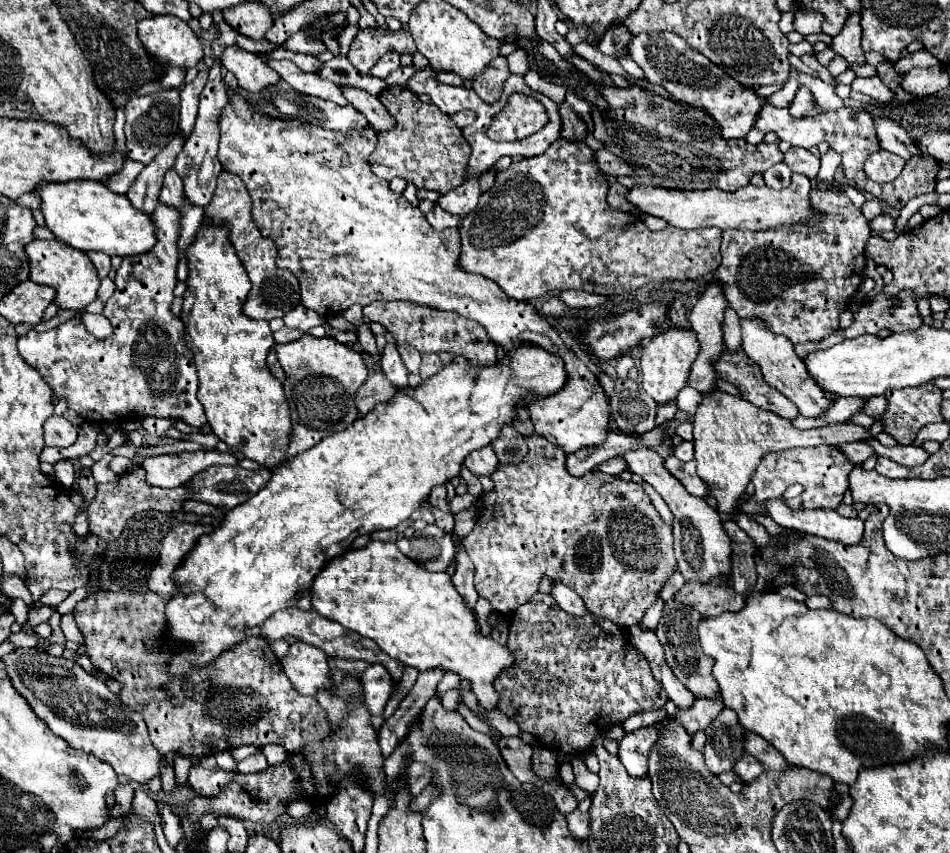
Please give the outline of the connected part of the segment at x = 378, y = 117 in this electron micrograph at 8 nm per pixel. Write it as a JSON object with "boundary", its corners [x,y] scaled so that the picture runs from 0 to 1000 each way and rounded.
{"boundary":[[[361,101],[361,110],[367,117],[367,122],[372,122],[378,131],[382,131],[386,136],[386,141],[395,155],[414,152],[414,145],[418,145],[414,141],[414,136],[409,136],[409,131],[405,129],[405,124],[399,120],[397,113],[391,113],[384,106],[376,106],[369,101]]]}

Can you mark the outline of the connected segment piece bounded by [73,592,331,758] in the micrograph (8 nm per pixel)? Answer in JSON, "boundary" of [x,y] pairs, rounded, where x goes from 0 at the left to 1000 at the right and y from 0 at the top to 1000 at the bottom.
{"boundary":[[[102,694],[85,703],[79,715],[79,729],[89,748],[96,778],[127,802],[127,823],[146,835],[157,853],[161,875],[169,884],[191,884],[197,889],[214,889],[256,872],[298,872],[306,884],[317,882],[321,872],[338,870],[348,863],[344,836],[331,817],[317,816],[300,792],[296,776],[287,769],[277,746],[262,746],[241,764],[235,764],[224,778],[205,785],[197,797],[180,797],[176,792],[176,769],[169,767],[169,741],[174,732],[174,703],[163,694],[121,696]]]}

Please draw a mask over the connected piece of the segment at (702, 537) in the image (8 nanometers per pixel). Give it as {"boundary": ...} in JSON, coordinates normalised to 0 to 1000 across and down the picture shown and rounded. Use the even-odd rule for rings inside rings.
{"boundary":[[[668,525],[666,530],[658,530],[656,537],[660,539],[664,553],[673,556],[681,567],[685,567],[698,581],[698,586],[702,589],[702,593],[706,596],[706,600],[711,605],[711,610],[708,610],[708,631],[711,631],[708,642],[711,642],[715,671],[721,678],[742,680],[742,682],[748,675],[765,675],[769,671],[769,661],[767,661],[769,635],[759,617],[759,607],[757,607],[755,598],[744,593],[744,589],[740,584],[727,581],[721,574],[721,570],[700,551],[698,537],[689,528]]]}

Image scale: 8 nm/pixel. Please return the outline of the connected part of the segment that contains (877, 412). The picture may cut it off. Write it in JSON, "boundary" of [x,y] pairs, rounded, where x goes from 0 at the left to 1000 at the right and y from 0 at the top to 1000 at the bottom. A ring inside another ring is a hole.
{"boundary":[[[921,464],[921,467],[915,467],[908,483],[919,488],[921,492],[927,492],[927,485],[932,485],[932,478],[934,478],[934,469],[932,464]]]}

